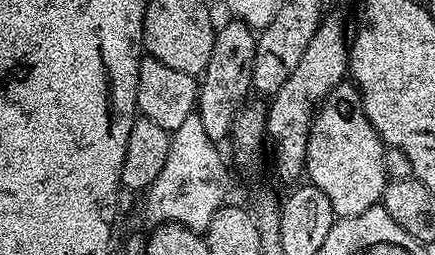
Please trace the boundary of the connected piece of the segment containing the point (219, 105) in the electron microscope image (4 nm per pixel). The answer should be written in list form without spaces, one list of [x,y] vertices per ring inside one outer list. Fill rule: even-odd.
[[[232,17],[229,20],[225,27],[221,26],[216,32],[214,49],[210,53],[210,61],[198,83],[198,114],[202,126],[206,129],[206,137],[210,137],[214,141],[227,140],[231,136],[232,123],[236,119],[236,114],[249,102],[248,91],[253,90],[252,78],[254,77],[257,32],[246,26],[241,19]]]

